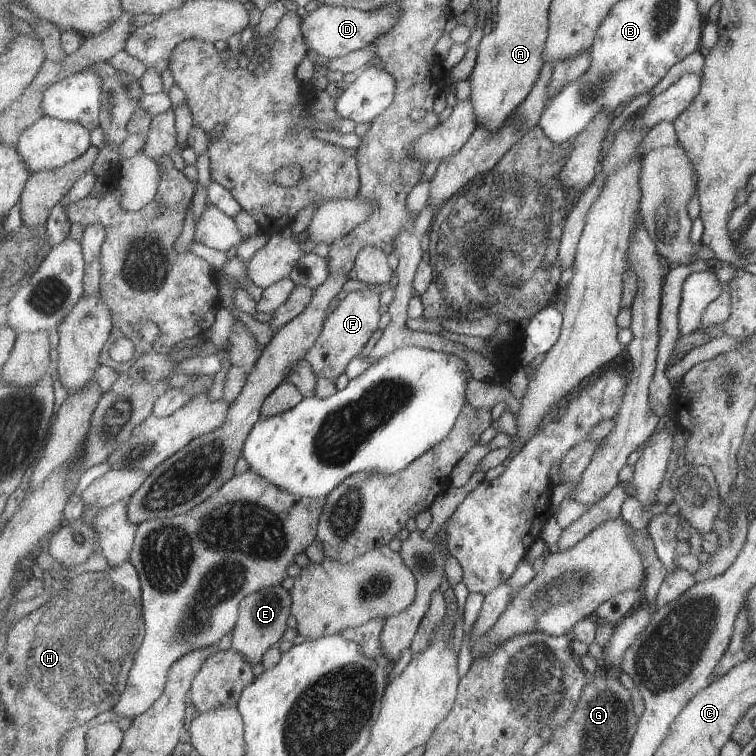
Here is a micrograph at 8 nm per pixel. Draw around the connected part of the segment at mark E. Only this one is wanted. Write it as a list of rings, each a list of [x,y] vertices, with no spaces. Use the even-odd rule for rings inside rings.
[[[274,586],[265,590],[260,590],[244,598],[240,604],[240,617],[237,626],[232,632],[231,650],[244,654],[245,658],[255,666],[261,662],[261,658],[267,654],[269,648],[279,647],[285,630],[287,630],[287,620],[292,614],[292,594],[290,590],[285,590],[283,586]]]

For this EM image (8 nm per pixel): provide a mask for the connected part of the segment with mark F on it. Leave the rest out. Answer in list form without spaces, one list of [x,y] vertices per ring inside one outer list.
[[[361,290],[340,297],[338,307],[325,321],[323,332],[315,342],[315,346],[309,350],[305,360],[313,367],[313,372],[318,379],[326,378],[336,380],[346,372],[347,366],[353,358],[361,355],[365,344],[371,340],[371,336],[379,330],[381,320],[381,294],[373,290]]]

